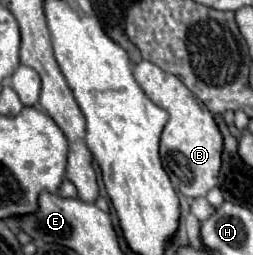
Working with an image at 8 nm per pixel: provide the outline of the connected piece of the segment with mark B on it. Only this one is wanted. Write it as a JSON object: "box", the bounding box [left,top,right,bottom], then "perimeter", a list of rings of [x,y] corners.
{"box":[133,60,223,198],"perimeter":[[[143,60],[133,66],[133,74],[143,92],[163,110],[169,112],[169,120],[161,134],[161,160],[177,192],[187,198],[205,196],[219,184],[223,136],[215,124],[211,112],[193,96],[193,92],[173,74],[163,72],[159,66]]]}

